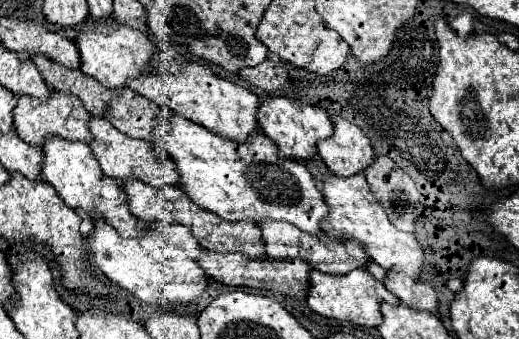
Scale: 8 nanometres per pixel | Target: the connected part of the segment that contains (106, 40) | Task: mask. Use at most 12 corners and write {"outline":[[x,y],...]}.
{"outline":[[85,20],[81,72],[107,88],[145,70],[153,42],[125,24]]}

